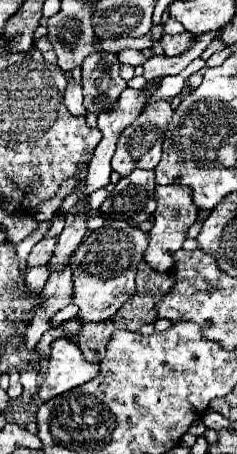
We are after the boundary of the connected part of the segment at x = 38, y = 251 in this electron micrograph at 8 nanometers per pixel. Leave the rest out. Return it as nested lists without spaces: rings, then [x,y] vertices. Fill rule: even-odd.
[[[44,238],[44,240],[40,240],[40,242],[32,248],[32,252],[30,252],[30,256],[28,256],[28,266],[34,268],[34,266],[48,264],[48,260],[52,258],[52,252],[54,252],[56,242],[58,242],[58,238]]]

